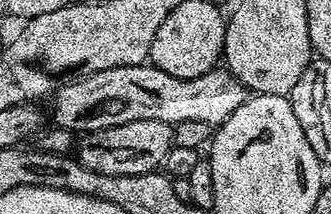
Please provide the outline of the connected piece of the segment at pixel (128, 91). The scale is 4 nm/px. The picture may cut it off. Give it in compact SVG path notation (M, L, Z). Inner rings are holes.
M151 64L123 66L86 74L57 86L50 98L50 118L55 125L73 132L130 124L130 120L162 120L173 124L201 122L215 128L238 112L249 96L250 91L226 68L214 68L193 78L179 78Z

